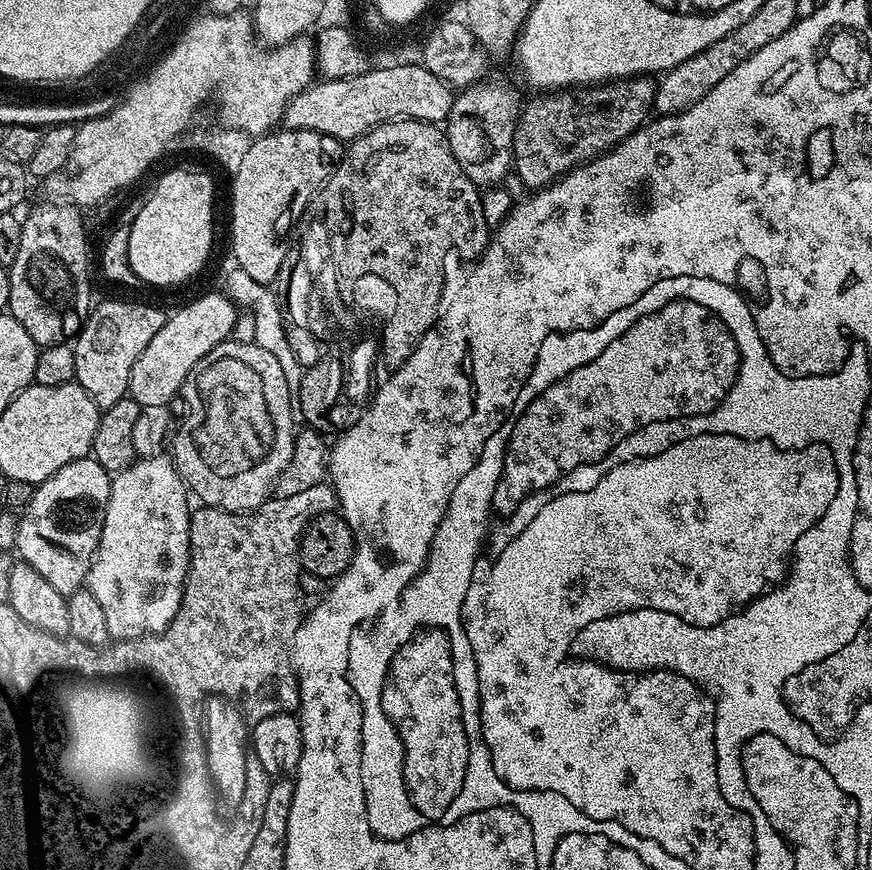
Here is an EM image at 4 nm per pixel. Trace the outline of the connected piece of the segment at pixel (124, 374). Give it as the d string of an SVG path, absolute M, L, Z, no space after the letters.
M104 300L89 311L84 327L75 337L76 357L75 383L90 394L92 401L102 410L114 406L122 397L128 395L130 374L134 370L134 362L146 346L150 346L150 338L162 330L166 312L155 308L152 304L135 304L132 300Z

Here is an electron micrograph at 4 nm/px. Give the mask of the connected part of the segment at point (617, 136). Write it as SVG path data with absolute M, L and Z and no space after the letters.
M634 76L588 86L577 92L552 90L537 95L540 97L529 104L527 101L521 107L514 130L514 176L532 188L528 190L547 188L573 168L612 151L649 119L648 111L653 111L656 102L656 85L653 79Z

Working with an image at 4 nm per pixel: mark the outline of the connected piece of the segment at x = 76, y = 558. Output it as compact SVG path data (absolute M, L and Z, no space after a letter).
M75 460L50 474L46 482L35 485L30 502L22 509L15 551L19 559L34 566L65 598L85 587L88 568L102 534L111 489L112 476L98 461Z

